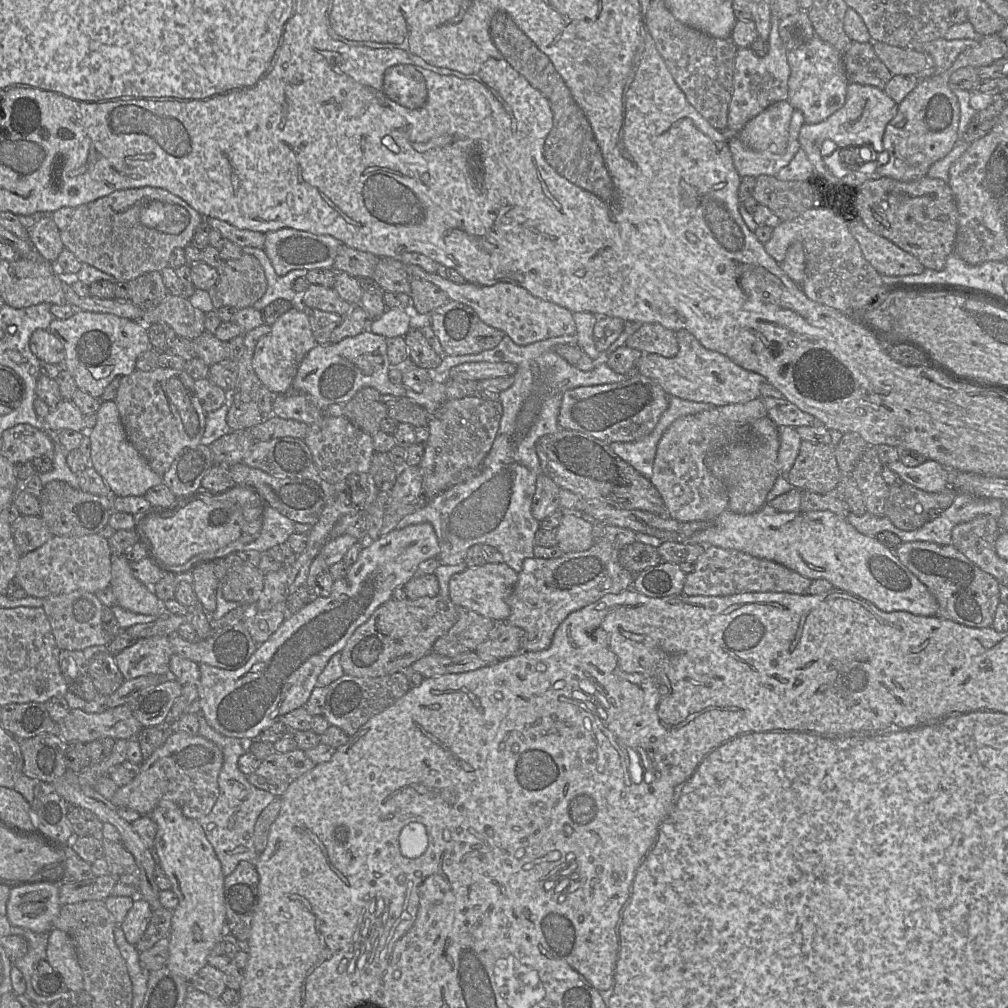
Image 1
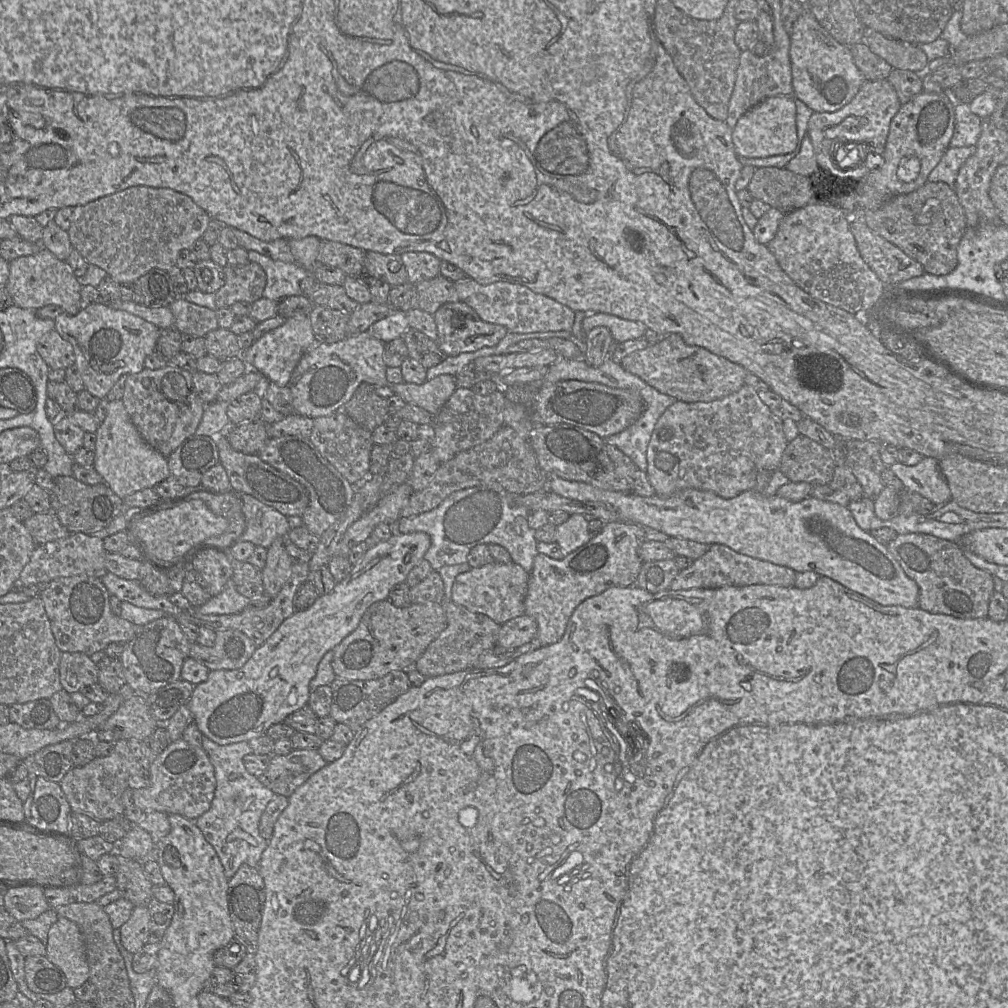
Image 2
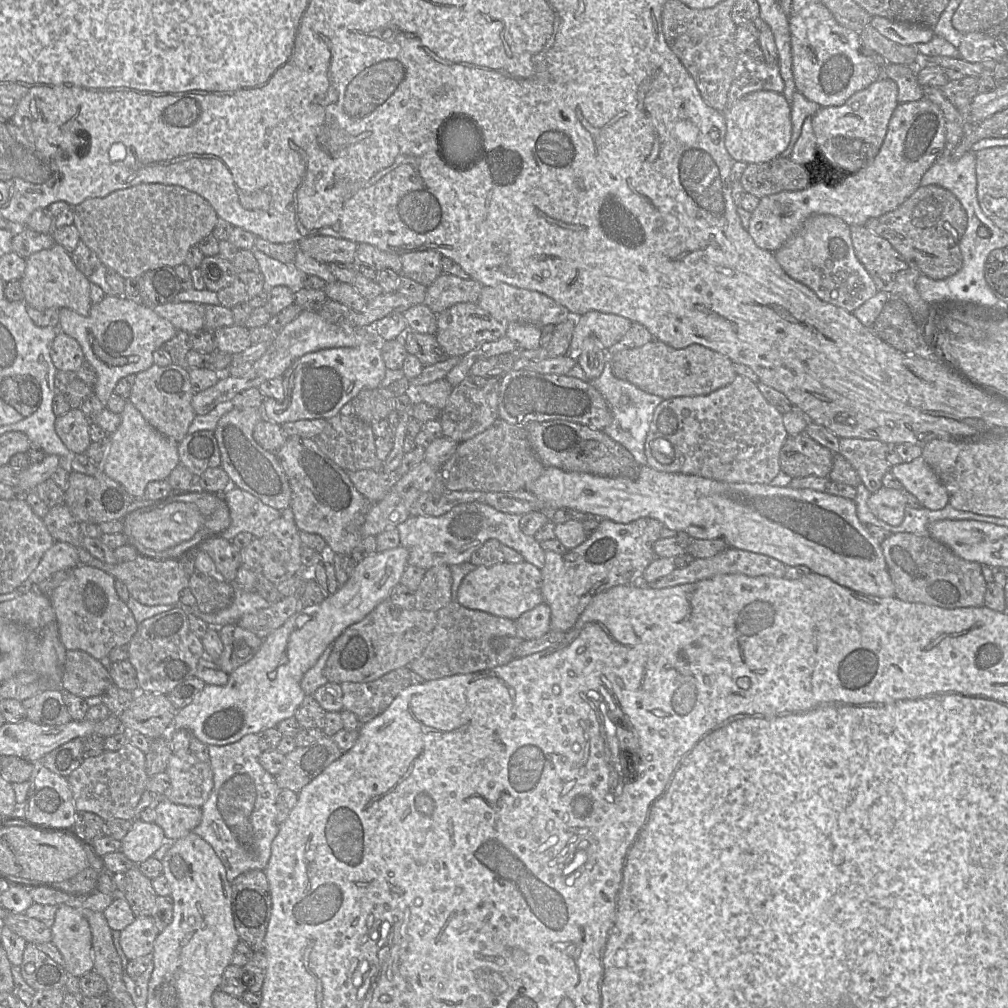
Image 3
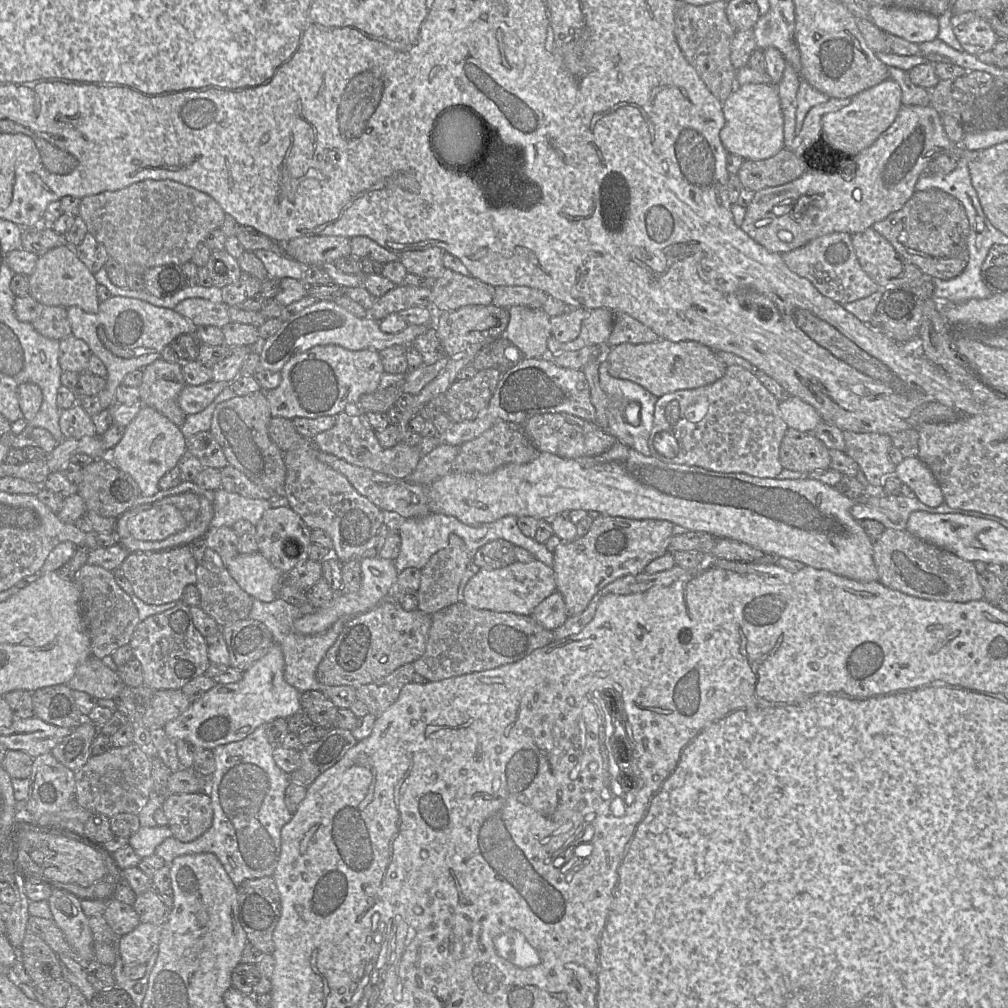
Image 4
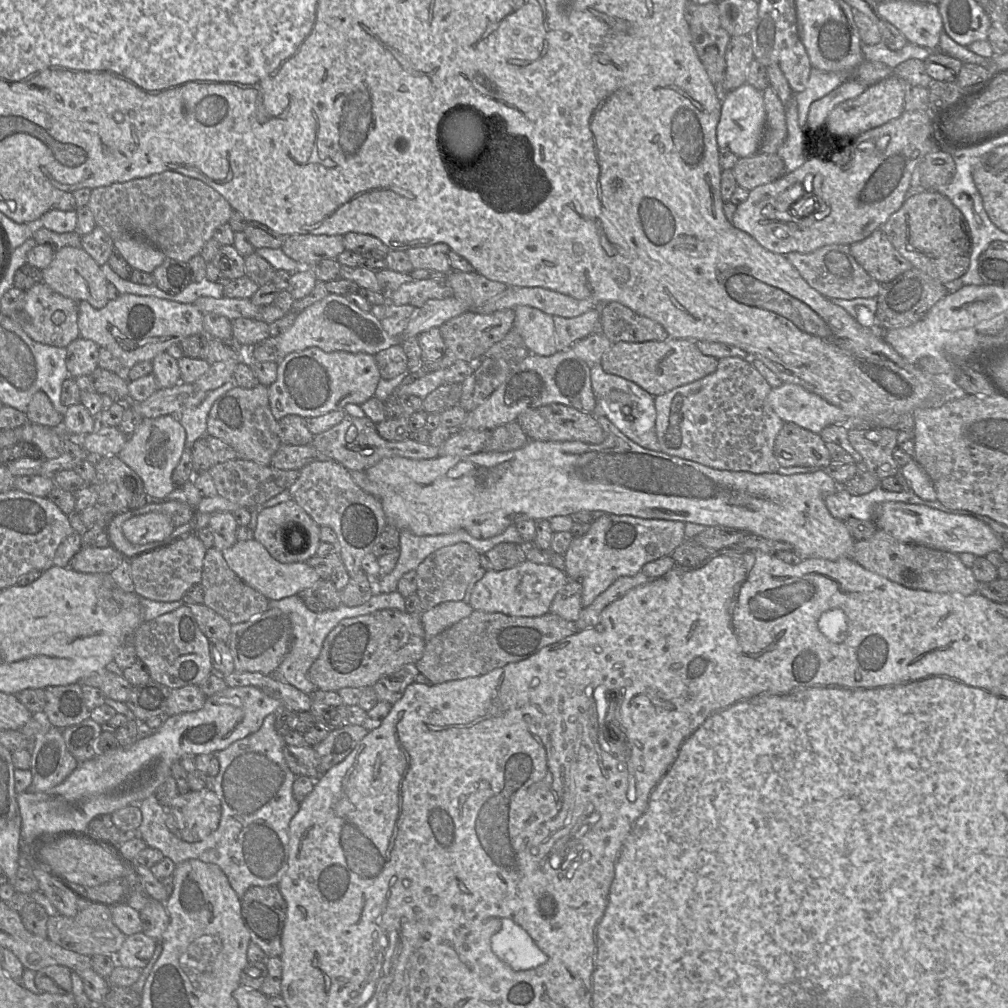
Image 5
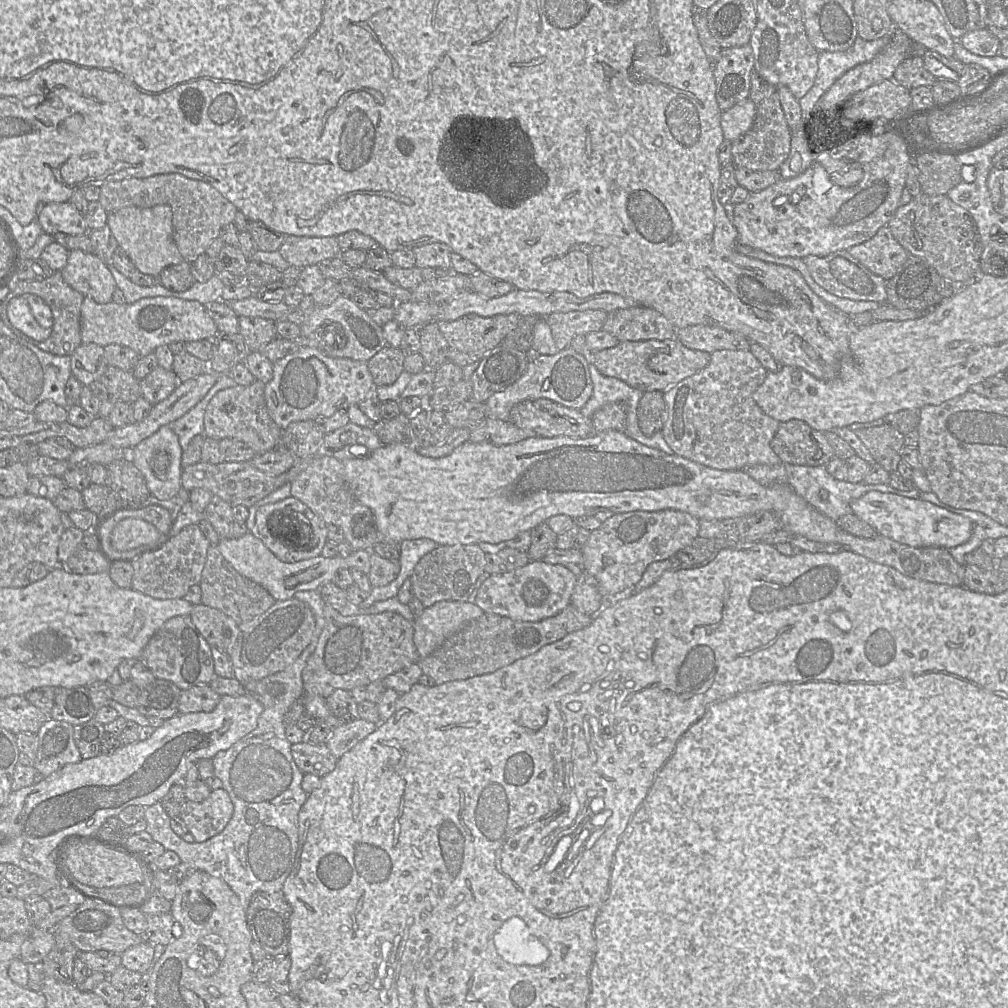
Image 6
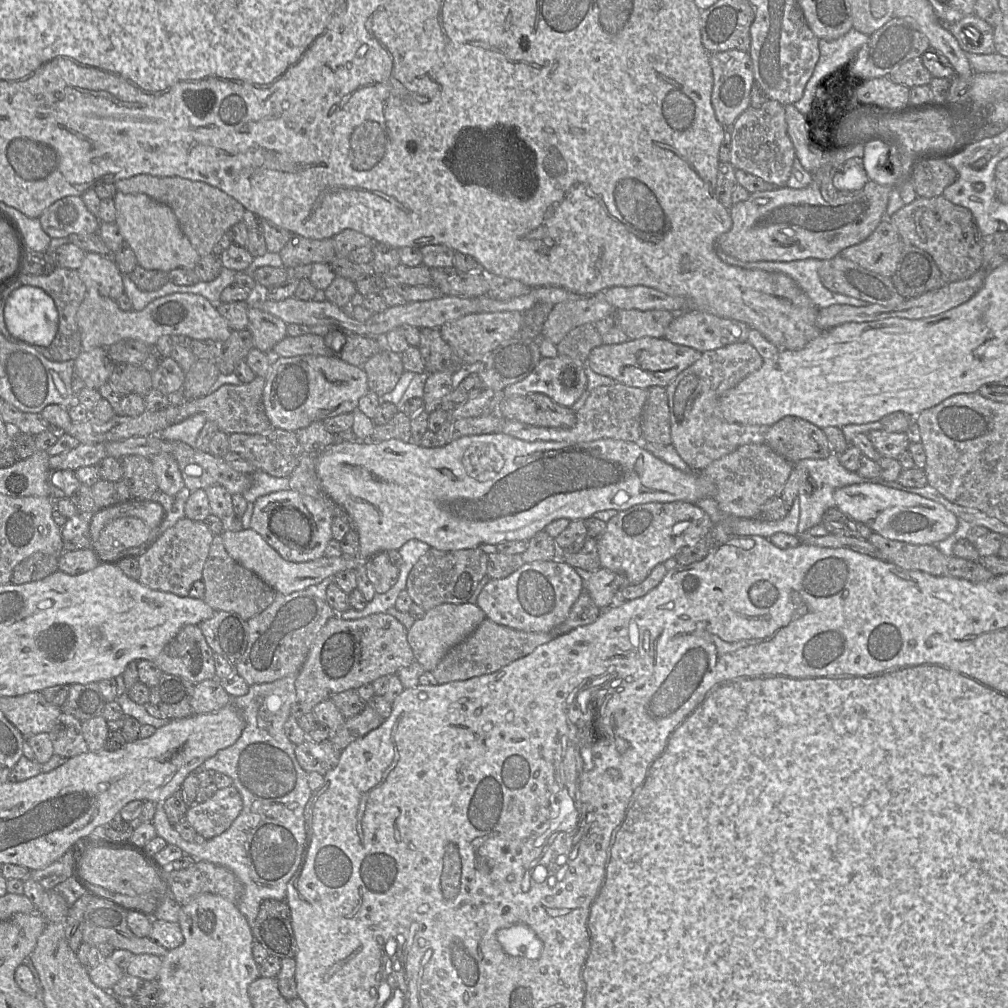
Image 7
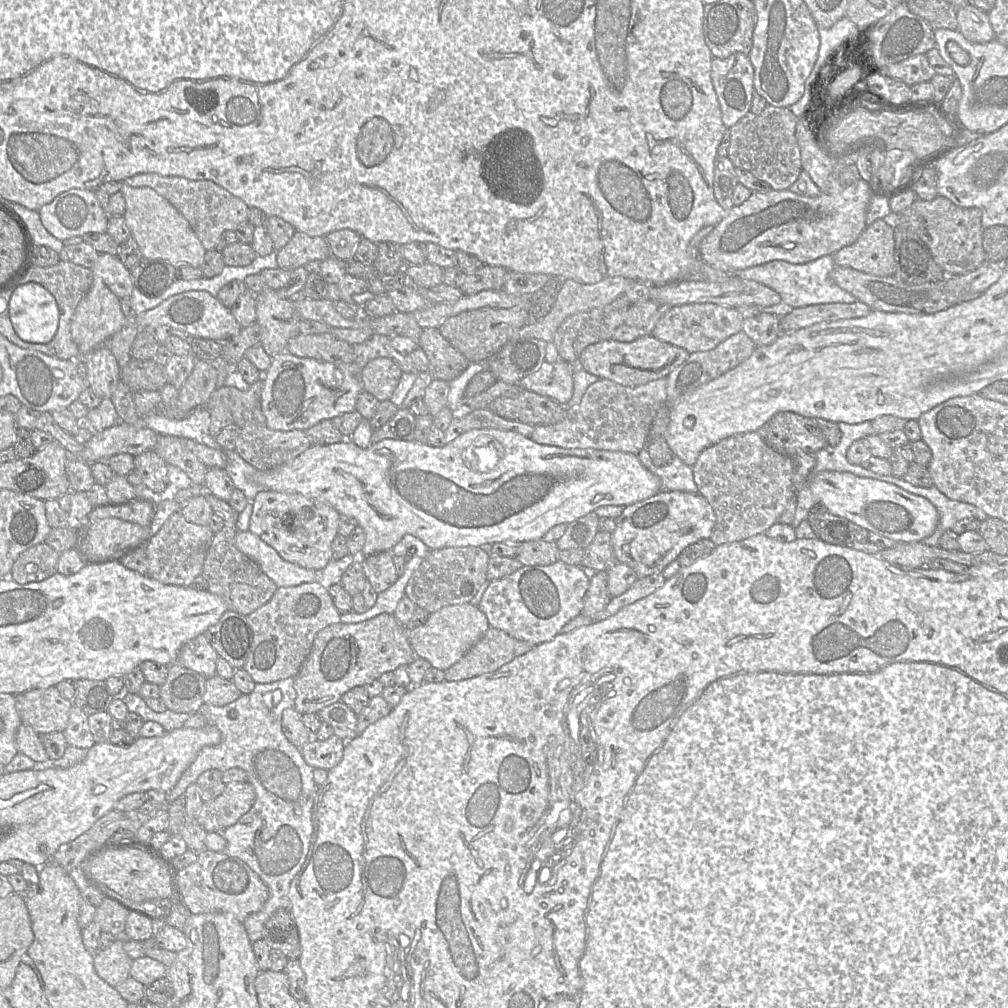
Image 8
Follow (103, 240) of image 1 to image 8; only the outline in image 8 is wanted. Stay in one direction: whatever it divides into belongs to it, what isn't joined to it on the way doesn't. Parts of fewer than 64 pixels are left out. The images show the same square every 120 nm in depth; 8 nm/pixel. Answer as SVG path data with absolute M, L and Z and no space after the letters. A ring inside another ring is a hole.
M138 174L124 180L123 183L131 187L150 187L169 201L189 222L207 251L216 249L224 232L236 231L249 221L249 206L213 181L190 181L181 177L159 174Z

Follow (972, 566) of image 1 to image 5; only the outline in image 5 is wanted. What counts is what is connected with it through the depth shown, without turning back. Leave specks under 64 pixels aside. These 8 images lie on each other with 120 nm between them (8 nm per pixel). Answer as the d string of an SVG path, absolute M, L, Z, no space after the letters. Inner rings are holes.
M877 529L868 539L855 541L851 558L865 569L906 588L965 596L973 595L978 590L978 581L972 570L962 563L957 554L933 549L925 545L902 543L881 529Z

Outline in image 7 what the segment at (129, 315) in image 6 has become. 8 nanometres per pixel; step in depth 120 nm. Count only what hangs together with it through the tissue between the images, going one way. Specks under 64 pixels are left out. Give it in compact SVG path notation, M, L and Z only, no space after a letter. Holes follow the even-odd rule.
M89 289L76 318L83 351L95 347L108 348L124 339L156 345L157 340L163 335L185 335L192 340L223 342L232 332L215 304L204 296L193 293L170 294L152 301L141 311L123 311L116 300L100 295L95 289Z

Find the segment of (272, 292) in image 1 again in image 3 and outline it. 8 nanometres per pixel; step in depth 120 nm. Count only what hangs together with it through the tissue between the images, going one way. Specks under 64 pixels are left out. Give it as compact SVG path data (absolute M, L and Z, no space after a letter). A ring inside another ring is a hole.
M253 249L252 253L258 261L264 277L264 289L272 289L275 286L283 285L296 293L304 288L304 279L307 274L293 264L280 262L258 249Z

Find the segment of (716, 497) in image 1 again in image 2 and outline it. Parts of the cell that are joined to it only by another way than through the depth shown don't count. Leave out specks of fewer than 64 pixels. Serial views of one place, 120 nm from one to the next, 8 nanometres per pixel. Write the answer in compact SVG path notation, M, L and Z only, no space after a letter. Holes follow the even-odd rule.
M744 384L738 391L723 398L710 402L685 402L677 400L670 405L659 417L654 427L647 447L647 476L657 495L667 497L684 489L698 489L710 491L714 494L730 499L743 491L754 489L761 492L768 484L771 475L780 467L782 455L788 445L783 431L783 420L775 416L769 407L760 399L758 391L751 386Z

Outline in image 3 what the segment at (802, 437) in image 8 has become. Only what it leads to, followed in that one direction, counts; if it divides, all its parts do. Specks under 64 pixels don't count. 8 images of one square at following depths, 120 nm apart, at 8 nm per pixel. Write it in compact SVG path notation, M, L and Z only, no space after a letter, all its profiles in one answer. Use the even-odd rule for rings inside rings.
M803 431L788 435L780 450L779 462L781 470L792 478L810 475L827 478L833 467L833 456L827 447Z

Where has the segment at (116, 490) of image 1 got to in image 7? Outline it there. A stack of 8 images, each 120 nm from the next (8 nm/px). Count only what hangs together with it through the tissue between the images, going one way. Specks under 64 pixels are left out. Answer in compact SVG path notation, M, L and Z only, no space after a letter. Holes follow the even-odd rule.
M160 453L152 458L150 458L153 466L153 471L156 476L158 489L160 492L175 497L178 493L185 493L186 487L179 470L177 461L167 453Z

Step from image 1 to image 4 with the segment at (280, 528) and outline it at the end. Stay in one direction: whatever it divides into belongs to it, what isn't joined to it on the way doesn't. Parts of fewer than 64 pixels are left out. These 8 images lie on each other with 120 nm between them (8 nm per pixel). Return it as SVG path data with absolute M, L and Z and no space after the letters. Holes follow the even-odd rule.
M221 487L214 491L213 508L211 528L232 527L239 520L247 520L256 526L263 513L271 506L269 500L246 498Z

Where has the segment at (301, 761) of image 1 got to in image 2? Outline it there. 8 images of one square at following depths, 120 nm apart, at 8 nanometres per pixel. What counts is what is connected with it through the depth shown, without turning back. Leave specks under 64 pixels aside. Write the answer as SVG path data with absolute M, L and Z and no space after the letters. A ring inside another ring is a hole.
M293 749L287 755L272 755L269 767L258 779L276 795L289 798L298 787L326 765L327 762L317 749Z

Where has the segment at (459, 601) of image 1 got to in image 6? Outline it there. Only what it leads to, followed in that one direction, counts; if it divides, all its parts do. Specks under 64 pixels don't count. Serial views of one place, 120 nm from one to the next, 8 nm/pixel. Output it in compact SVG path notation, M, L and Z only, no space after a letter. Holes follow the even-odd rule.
M531 560L510 572L489 575L477 591L475 604L487 614L515 621L537 622L554 616L570 604L576 580L577 576L561 564Z

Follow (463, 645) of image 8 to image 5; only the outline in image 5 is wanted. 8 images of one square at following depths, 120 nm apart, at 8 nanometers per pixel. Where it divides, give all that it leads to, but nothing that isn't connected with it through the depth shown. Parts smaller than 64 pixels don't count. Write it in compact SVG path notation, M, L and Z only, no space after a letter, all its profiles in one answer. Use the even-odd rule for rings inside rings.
M463 600L443 602L423 611L420 618L425 632L425 641L469 616L473 611L473 608Z

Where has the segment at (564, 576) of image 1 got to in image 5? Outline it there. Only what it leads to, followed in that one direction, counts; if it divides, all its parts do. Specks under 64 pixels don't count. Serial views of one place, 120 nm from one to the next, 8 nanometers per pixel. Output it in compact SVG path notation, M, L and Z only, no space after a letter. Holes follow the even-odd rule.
M605 513L592 522L585 535L573 537L563 555L564 572L569 581L582 585L581 603L585 608L619 577L636 575L646 563L671 555L685 539L685 523L682 521Z

